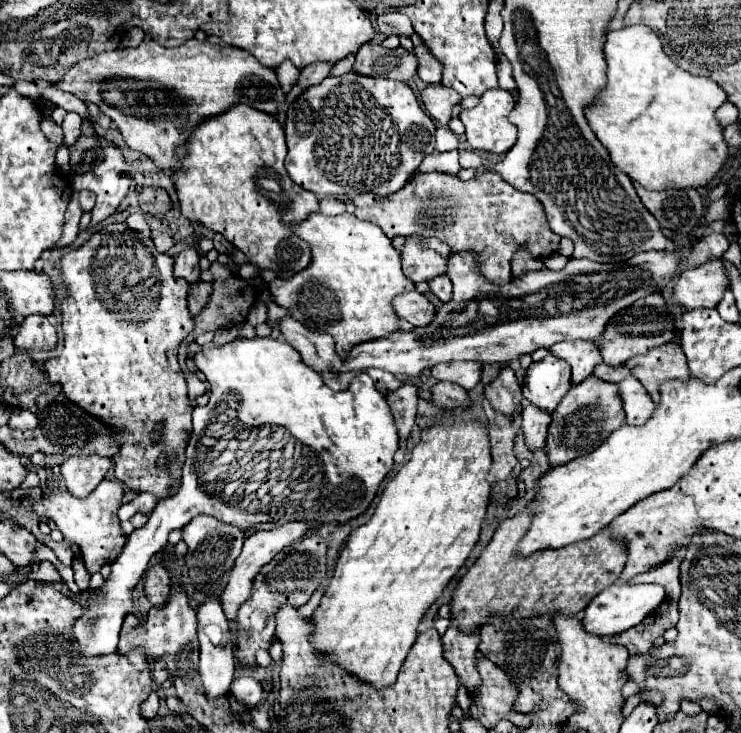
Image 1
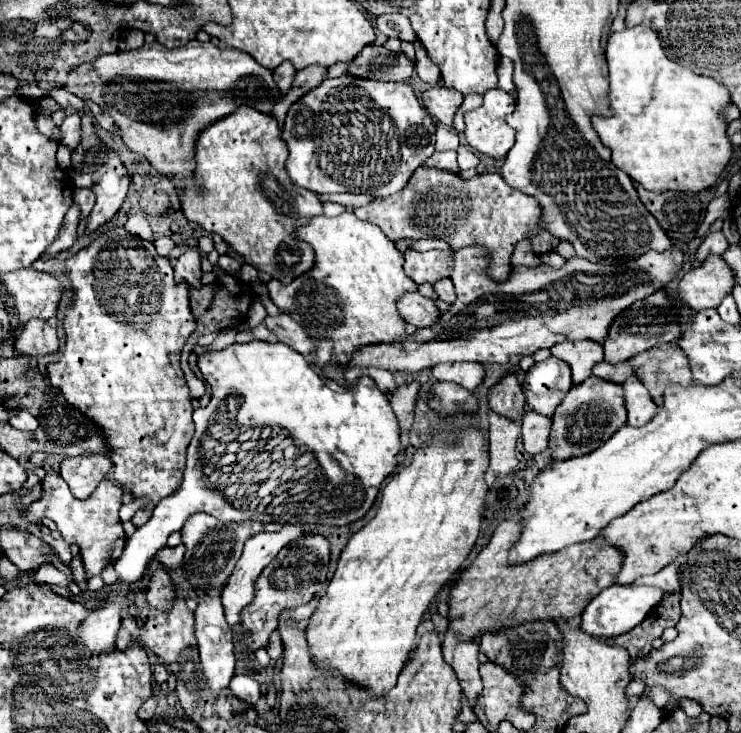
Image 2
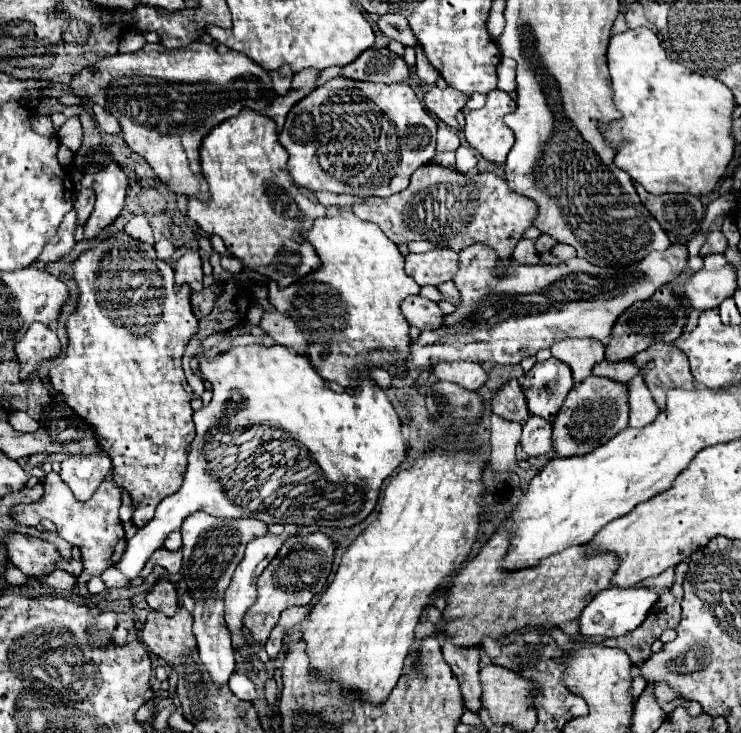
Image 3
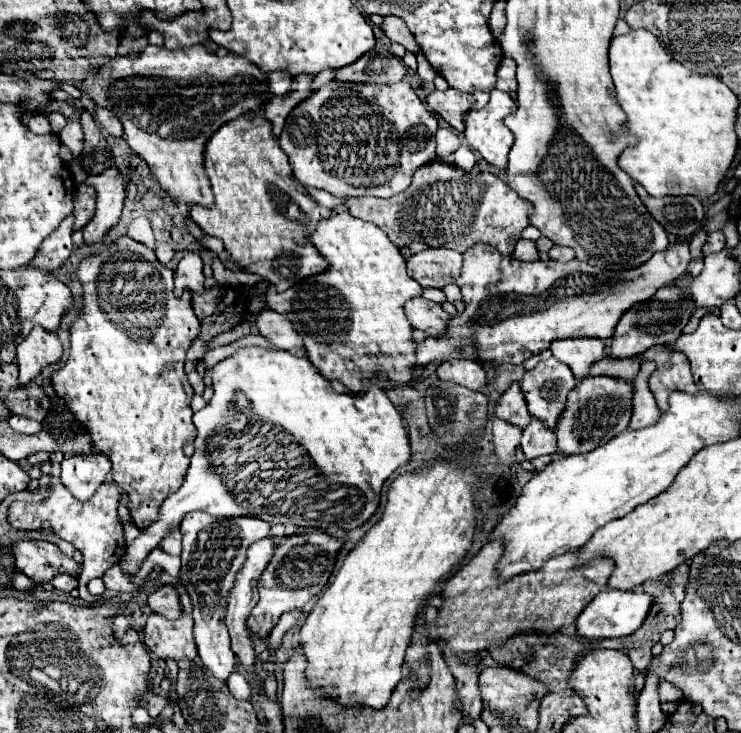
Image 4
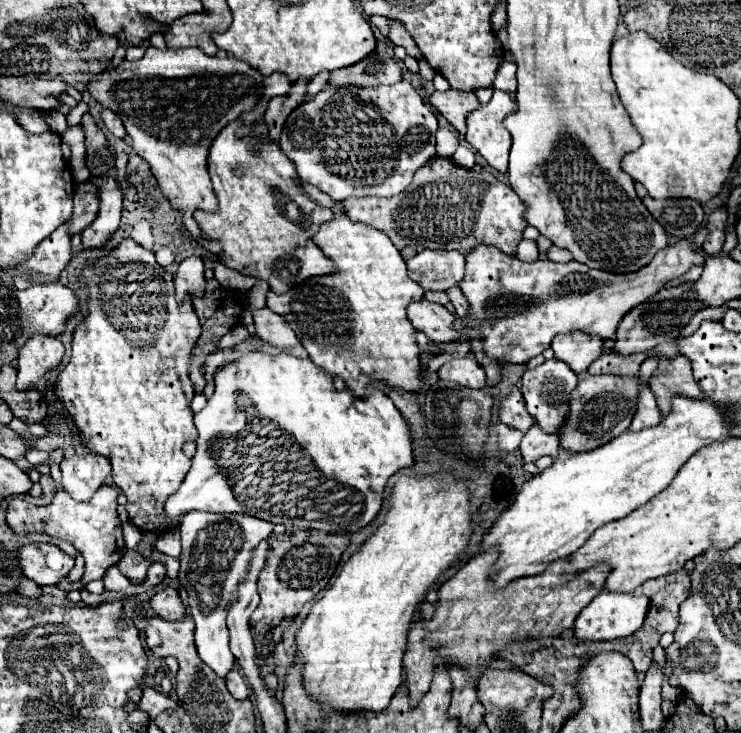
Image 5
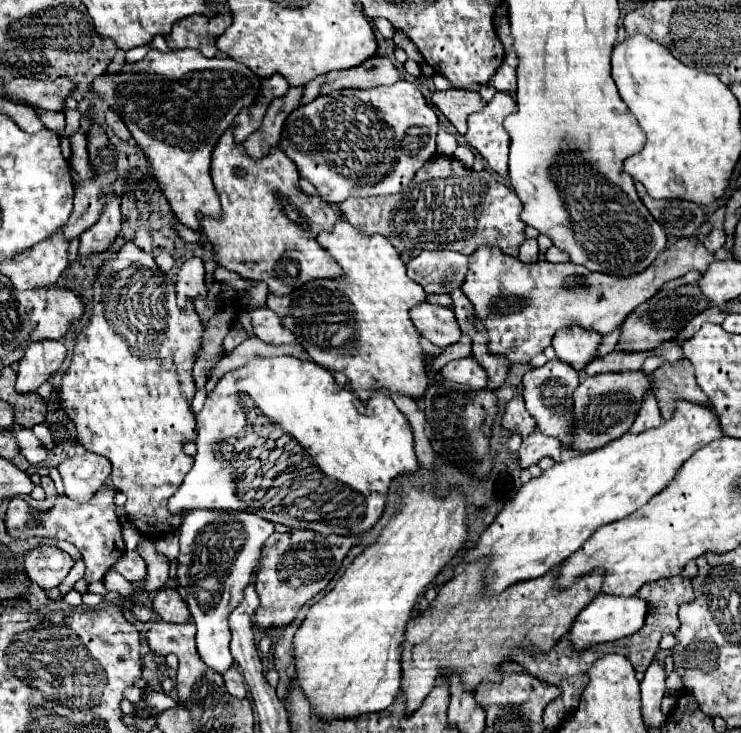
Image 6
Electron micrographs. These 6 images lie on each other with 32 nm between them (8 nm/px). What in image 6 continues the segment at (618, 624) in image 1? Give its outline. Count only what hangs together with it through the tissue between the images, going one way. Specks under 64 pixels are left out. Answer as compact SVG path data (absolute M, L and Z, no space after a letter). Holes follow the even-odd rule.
M598 594L574 620L572 628L570 628L570 642L574 648L584 648L590 644L598 644L598 642L612 642L612 640L620 640L624 636L632 636L634 632L638 632L644 624L644 616L646 616L646 602L644 598L640 598L638 594L634 596L612 596L612 594Z

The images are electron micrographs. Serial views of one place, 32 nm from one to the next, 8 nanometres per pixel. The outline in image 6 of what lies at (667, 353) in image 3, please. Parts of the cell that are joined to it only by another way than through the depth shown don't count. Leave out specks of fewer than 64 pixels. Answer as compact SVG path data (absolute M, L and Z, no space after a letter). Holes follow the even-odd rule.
M688 358L676 362L664 362L652 374L652 392L658 400L662 418L670 418L674 410L674 400L684 398L696 404L708 404L708 396L700 390L694 378L694 368Z

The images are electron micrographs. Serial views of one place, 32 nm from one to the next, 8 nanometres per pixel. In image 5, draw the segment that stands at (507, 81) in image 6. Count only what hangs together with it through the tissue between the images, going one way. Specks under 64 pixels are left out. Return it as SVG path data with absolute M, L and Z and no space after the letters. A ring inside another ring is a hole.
M510 60L502 62L502 66L496 72L494 88L496 90L504 90L508 94L516 92L516 64L514 62L510 62Z

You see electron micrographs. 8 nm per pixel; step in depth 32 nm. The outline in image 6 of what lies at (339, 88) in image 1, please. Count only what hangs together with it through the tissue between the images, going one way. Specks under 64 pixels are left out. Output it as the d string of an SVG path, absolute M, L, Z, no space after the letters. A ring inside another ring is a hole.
M400 80L392 86L370 90L346 88L344 92L316 96L316 100L296 108L288 116L280 148L296 164L302 178L314 184L330 204L340 204L350 196L392 196L404 190L416 170L436 154L436 132L438 118L428 100L412 82Z

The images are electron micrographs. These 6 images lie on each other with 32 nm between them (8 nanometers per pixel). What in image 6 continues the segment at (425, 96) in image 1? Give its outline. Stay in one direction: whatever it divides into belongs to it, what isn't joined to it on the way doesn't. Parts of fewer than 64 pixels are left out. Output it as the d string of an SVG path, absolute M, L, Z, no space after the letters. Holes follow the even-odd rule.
M450 88L446 92L434 92L432 104L454 124L454 128L462 136L466 134L466 118L484 106L478 92L456 88Z

